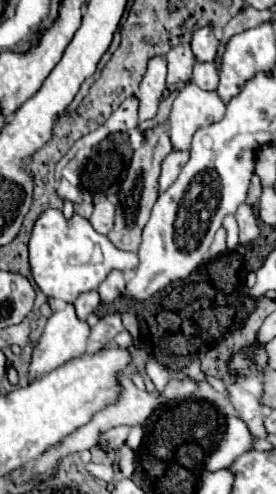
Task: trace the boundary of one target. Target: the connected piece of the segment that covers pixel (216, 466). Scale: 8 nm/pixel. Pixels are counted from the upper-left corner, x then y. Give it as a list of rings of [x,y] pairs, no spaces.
[[[226,415],[226,441],[206,459],[204,473],[214,473],[226,469],[238,455],[252,447],[252,435],[246,423],[236,415]]]

